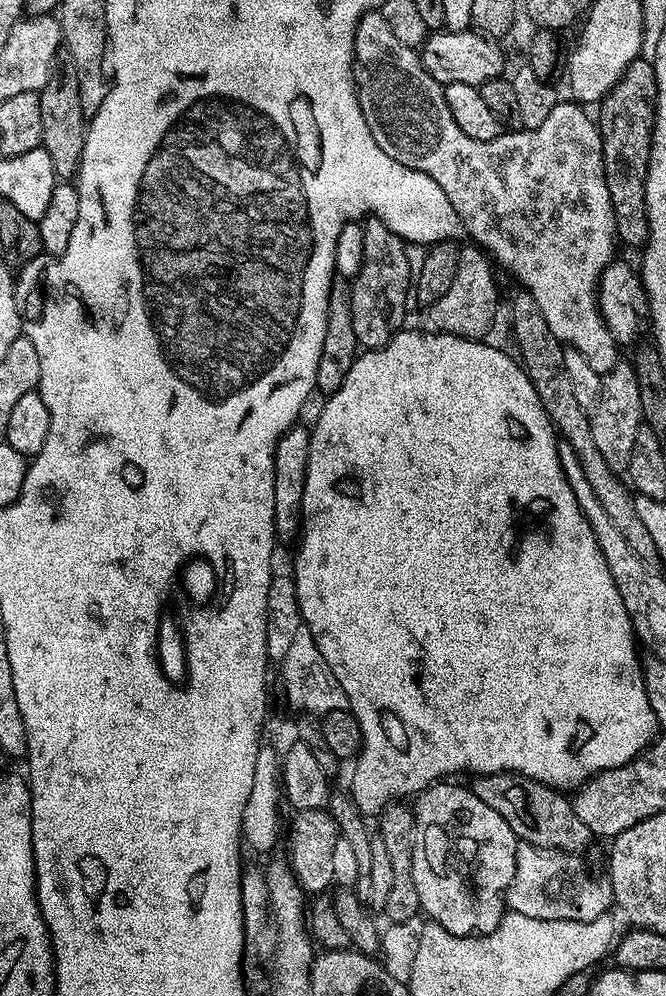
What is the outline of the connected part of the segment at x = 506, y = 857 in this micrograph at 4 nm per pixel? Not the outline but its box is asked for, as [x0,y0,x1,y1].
[412,782,516,936]

